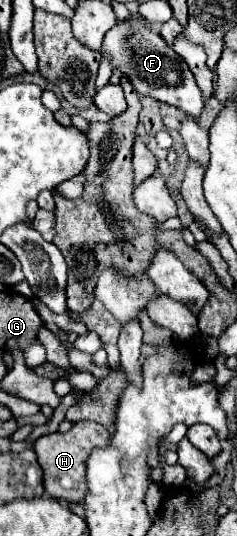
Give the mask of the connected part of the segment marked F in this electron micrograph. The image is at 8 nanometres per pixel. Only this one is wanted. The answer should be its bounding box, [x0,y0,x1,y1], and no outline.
[102,20,204,116]

